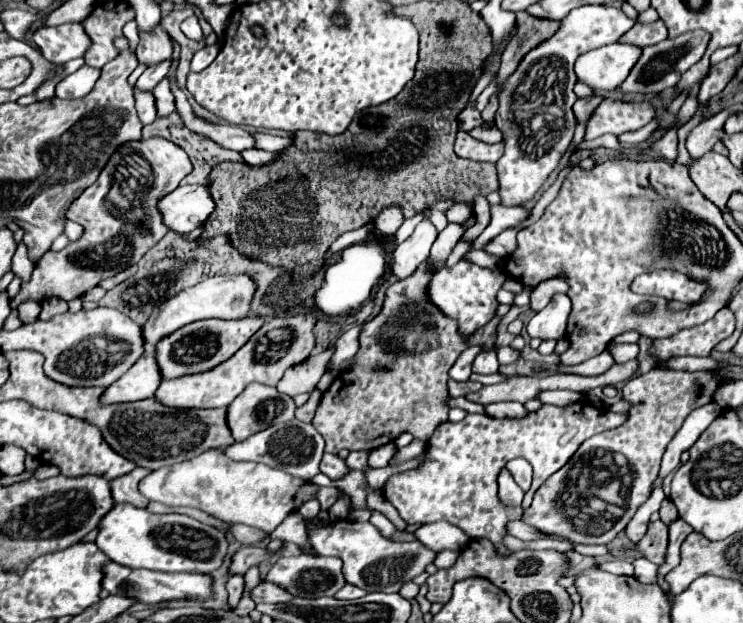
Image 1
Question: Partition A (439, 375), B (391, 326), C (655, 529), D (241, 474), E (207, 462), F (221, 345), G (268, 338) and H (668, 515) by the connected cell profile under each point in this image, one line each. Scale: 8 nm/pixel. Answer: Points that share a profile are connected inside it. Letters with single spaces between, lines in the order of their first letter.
A B
C
D E
F
G
H

